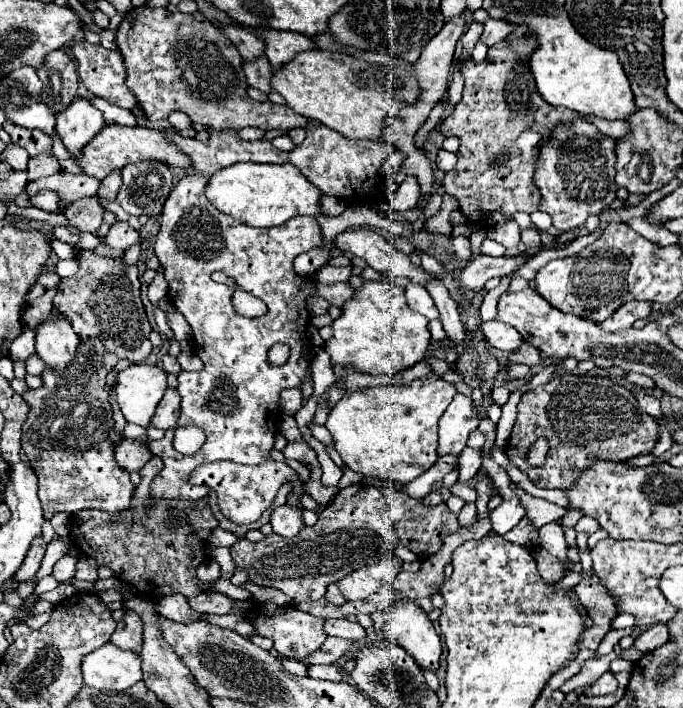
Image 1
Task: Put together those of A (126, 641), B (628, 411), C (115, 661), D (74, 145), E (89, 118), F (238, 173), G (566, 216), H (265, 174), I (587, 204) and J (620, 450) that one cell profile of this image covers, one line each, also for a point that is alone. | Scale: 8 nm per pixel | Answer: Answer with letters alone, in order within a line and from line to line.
A
B J
C
D E
F H
G I

